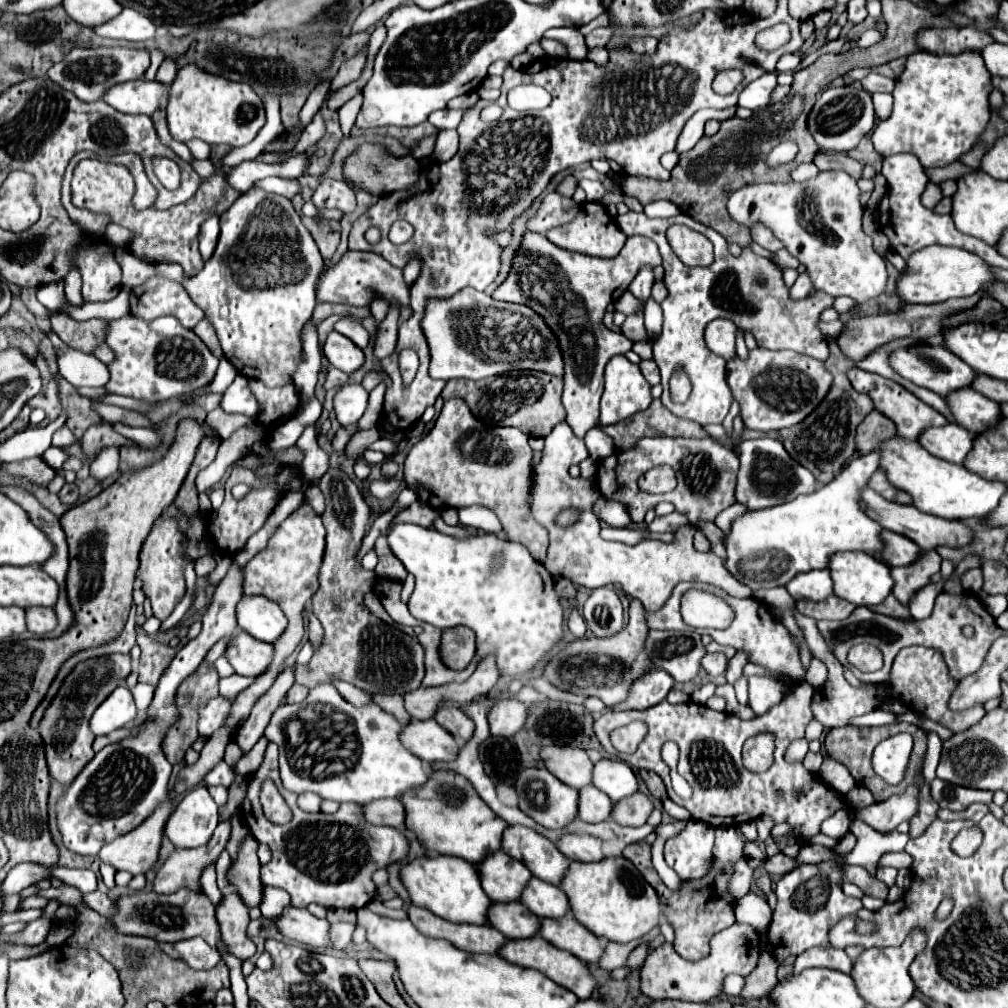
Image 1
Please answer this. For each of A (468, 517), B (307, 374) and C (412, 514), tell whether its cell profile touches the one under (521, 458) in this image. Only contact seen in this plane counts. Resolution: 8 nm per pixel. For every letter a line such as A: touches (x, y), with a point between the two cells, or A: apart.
A: touches (489, 510)
B: apart
C: touches (429, 505)

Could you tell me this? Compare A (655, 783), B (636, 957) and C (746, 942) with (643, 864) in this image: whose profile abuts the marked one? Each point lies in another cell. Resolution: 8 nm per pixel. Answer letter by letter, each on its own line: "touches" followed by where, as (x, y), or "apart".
A: apart
B: apart
C: touches (708, 947)

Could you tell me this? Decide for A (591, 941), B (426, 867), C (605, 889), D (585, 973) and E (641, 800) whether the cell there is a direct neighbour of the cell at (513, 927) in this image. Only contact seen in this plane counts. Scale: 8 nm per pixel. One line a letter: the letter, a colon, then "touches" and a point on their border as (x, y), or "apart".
A: touches (540, 925)
B: touches (488, 913)
C: apart
D: touches (522, 938)
E: apart

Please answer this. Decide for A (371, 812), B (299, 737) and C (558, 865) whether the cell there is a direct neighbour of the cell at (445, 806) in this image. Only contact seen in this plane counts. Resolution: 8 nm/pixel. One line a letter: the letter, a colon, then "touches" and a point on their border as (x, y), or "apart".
A: touches (404, 811)
B: touches (419, 788)
C: touches (503, 837)

